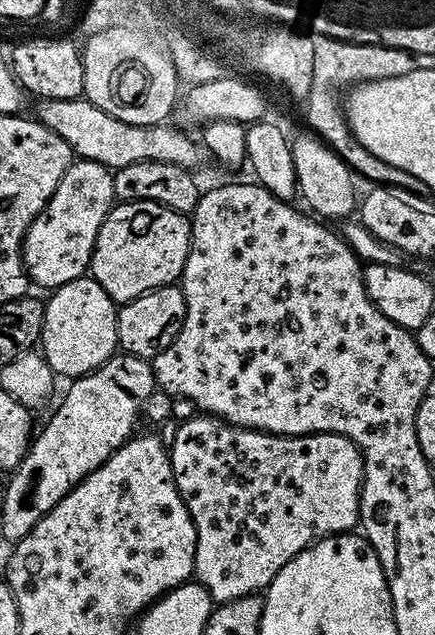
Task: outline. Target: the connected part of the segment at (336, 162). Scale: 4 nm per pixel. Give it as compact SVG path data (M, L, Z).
M314 133L305 134L300 136L298 140L295 138L290 145L292 161L296 165L296 181L298 182L300 199L307 203L305 206L315 216L326 221L334 221L330 219L342 221L353 216L356 211L356 195L354 199L354 182L356 182L356 179L349 165L318 135Z

